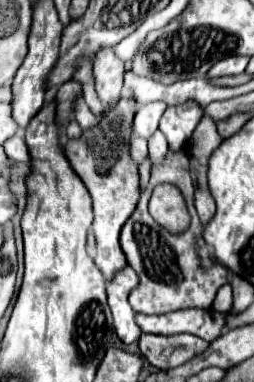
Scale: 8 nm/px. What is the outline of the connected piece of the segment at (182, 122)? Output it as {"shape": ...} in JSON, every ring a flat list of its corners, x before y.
{"shape":[[186,101,184,105,172,105,164,111,160,119,160,131,166,135,168,145,176,151,188,143,200,119,202,119,202,107,196,101]]}

